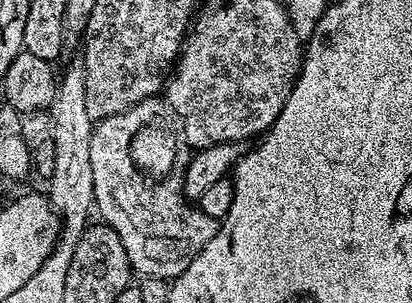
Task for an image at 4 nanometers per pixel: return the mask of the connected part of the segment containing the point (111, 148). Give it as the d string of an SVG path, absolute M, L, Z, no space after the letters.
M134 106L125 112L119 112L114 116L108 116L96 121L93 132L89 135L89 149L91 150L91 178L93 179L93 204L104 223L109 224L119 234L119 238L125 244L127 258L132 271L138 272L138 277L154 276L166 282L172 281L178 274L193 261L199 250L215 238L219 222L207 214L203 214L200 208L189 202L181 202L177 208L177 216L164 216L165 204L155 197L149 196L145 200L145 212L129 212L129 176L136 172L147 172L153 176L163 176L173 164L173 150L165 143L169 138L169 132L161 124L144 124L141 121L140 107Z

